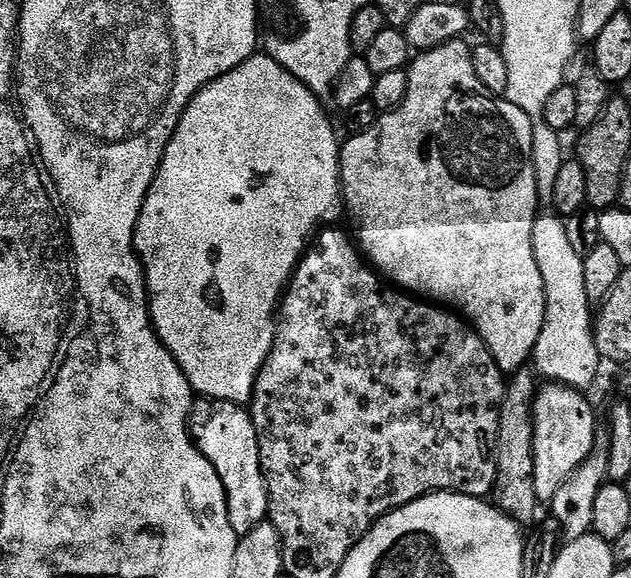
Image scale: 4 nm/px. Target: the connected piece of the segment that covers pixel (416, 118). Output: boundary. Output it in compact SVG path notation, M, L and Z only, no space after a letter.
M460 40L441 44L441 48L433 48L416 53L409 63L407 79L409 92L405 92L402 106L396 110L380 113L379 119L364 134L352 134L342 143L339 151L339 176L341 179L341 198L347 202L347 210L356 222L353 238L358 249L365 255L366 261L380 275L385 276L388 283L394 284L400 291L410 292L423 300L435 304L446 304L452 311L458 312L487 345L497 368L504 375L510 376L516 370L522 370L532 361L537 344L537 336L541 336L541 328L545 324L545 280L541 280L541 268L537 268L537 260L533 252L533 228L540 213L541 199L539 185L533 168L533 124L521 108L500 100L491 94L477 80L477 72L473 72L472 47Z

